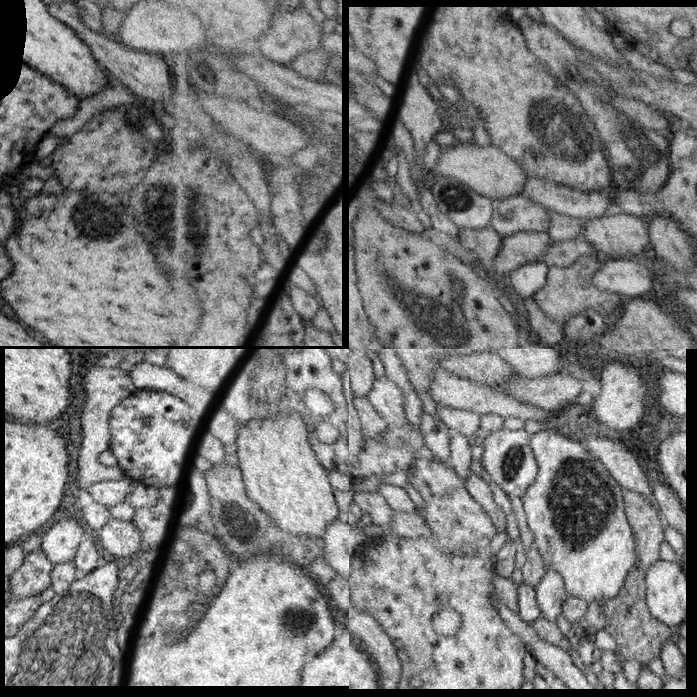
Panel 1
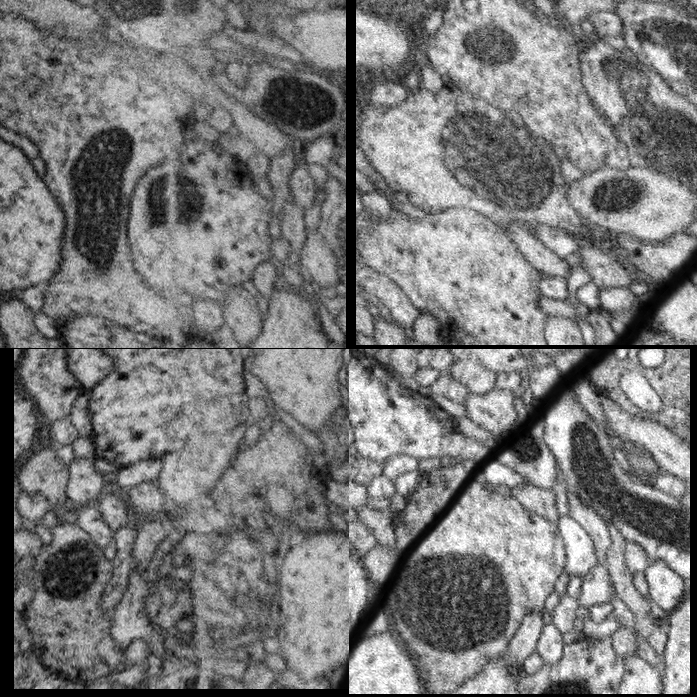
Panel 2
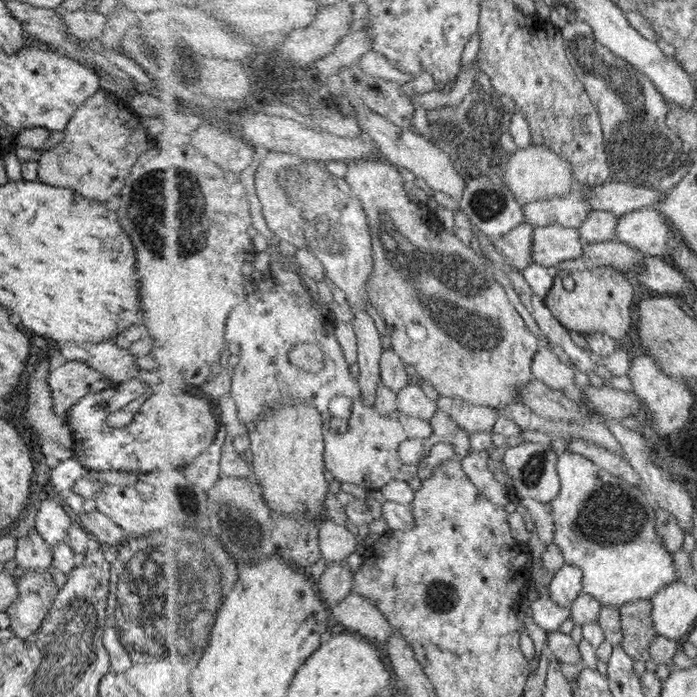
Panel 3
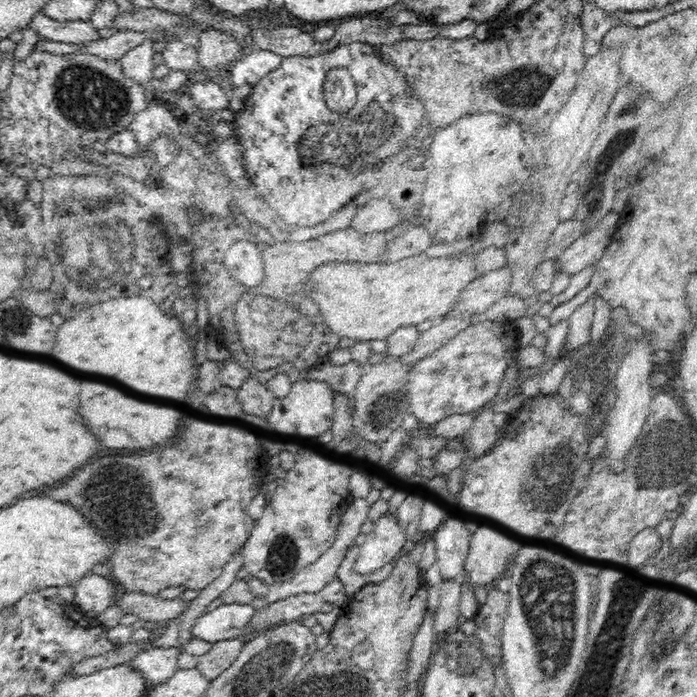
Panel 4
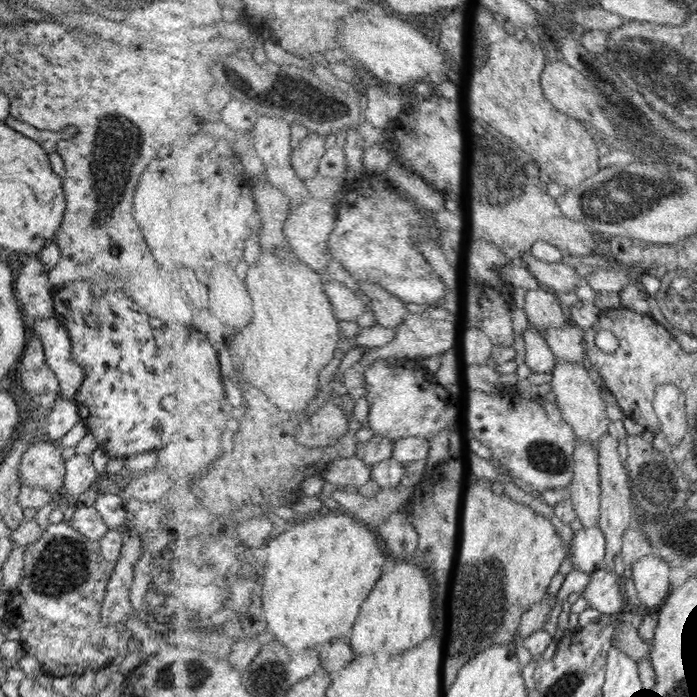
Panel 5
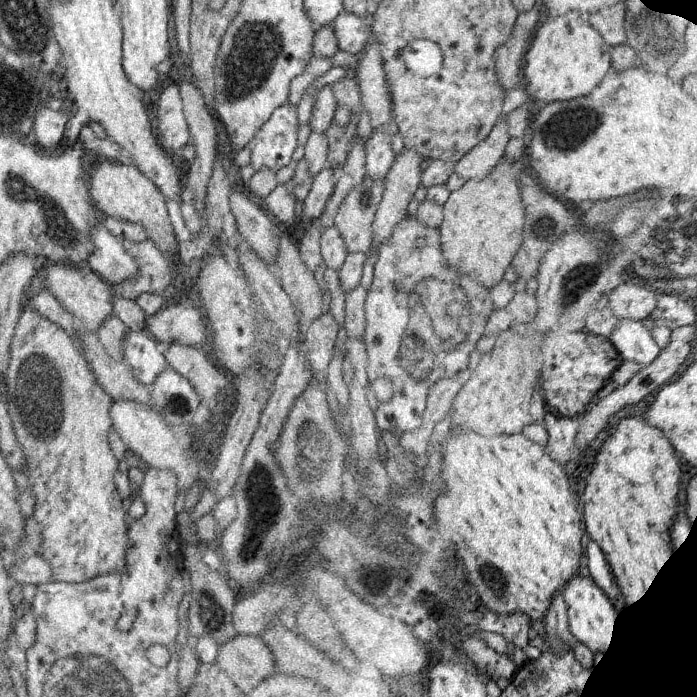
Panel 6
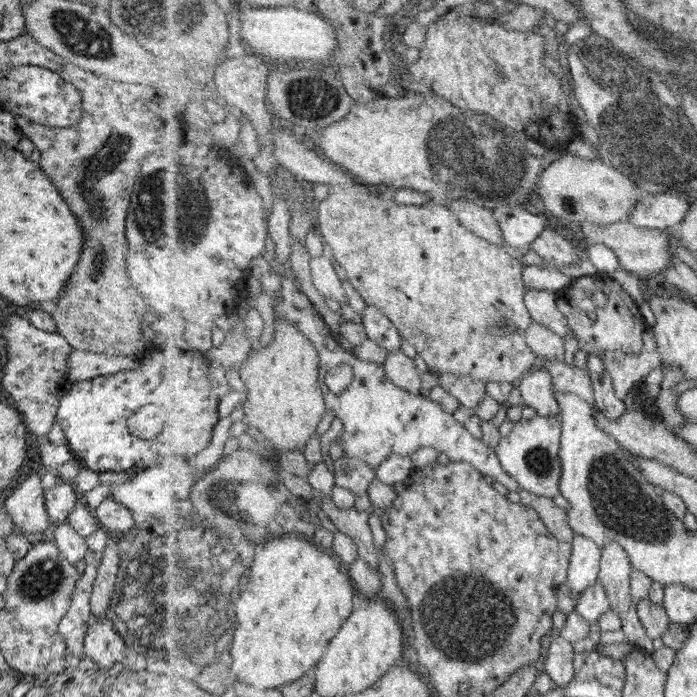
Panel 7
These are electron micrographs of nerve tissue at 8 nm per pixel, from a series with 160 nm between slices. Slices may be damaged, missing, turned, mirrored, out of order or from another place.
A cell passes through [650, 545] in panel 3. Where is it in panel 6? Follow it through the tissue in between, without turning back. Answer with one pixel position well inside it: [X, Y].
[259, 48]

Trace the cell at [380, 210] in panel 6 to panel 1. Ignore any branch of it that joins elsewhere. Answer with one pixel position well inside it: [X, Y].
[349, 432]

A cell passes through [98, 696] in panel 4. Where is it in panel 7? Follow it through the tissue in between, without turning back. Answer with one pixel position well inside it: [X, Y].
[644, 696]

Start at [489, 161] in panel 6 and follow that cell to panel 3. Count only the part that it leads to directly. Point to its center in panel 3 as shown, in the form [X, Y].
[338, 543]

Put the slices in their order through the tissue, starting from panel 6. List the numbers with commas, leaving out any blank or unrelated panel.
6, 1, 3, 7, 2, 5, 4

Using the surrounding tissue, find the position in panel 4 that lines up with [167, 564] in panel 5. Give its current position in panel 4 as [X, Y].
[106, 200]

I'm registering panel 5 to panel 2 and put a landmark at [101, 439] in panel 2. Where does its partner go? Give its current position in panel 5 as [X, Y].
[94, 450]

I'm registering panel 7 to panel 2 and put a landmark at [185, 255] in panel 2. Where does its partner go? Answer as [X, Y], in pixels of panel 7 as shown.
[183, 253]

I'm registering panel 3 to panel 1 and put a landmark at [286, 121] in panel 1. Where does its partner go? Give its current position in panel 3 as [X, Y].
[284, 125]

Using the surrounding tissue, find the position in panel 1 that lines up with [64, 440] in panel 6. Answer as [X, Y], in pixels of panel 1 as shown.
[519, 111]

